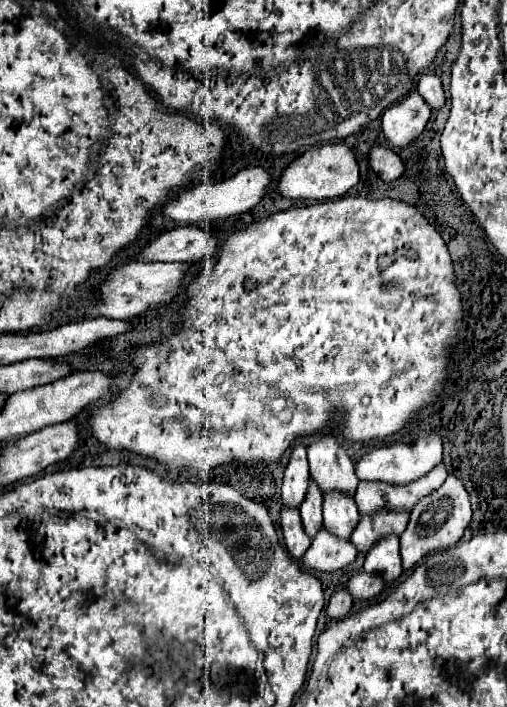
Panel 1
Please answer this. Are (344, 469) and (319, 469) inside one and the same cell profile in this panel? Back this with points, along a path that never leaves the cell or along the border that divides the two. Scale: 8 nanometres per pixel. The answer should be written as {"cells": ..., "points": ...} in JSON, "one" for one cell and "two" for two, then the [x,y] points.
{"cells":"one","points":[[341,474],[324,475]]}

